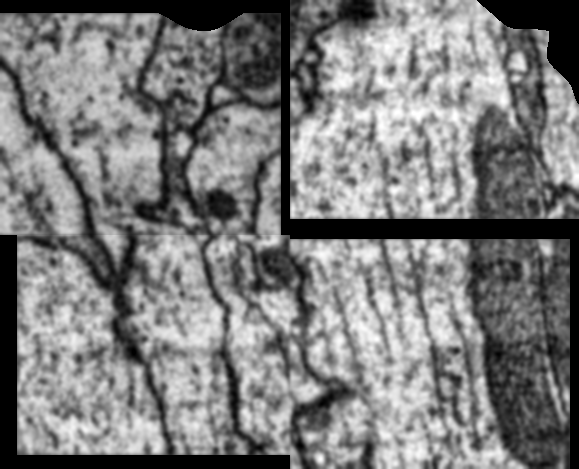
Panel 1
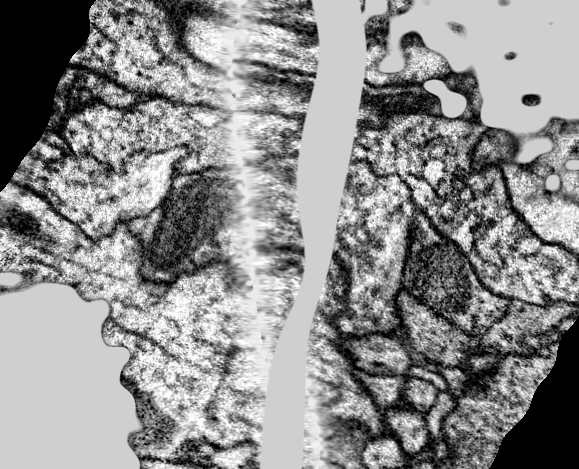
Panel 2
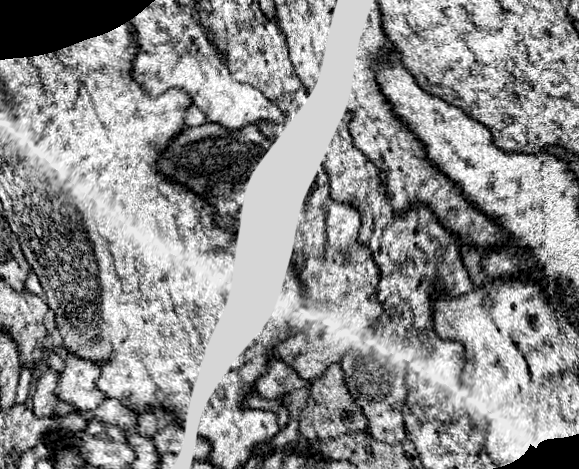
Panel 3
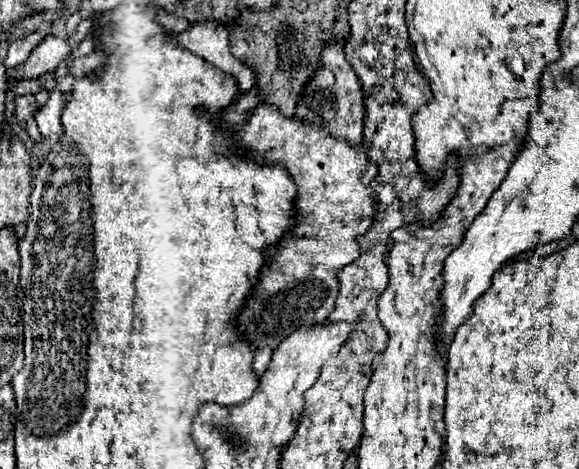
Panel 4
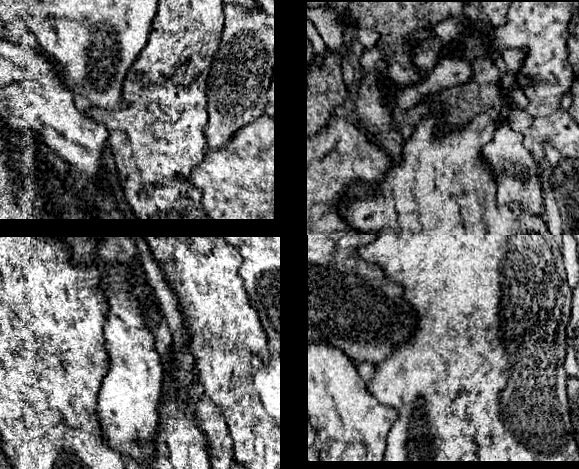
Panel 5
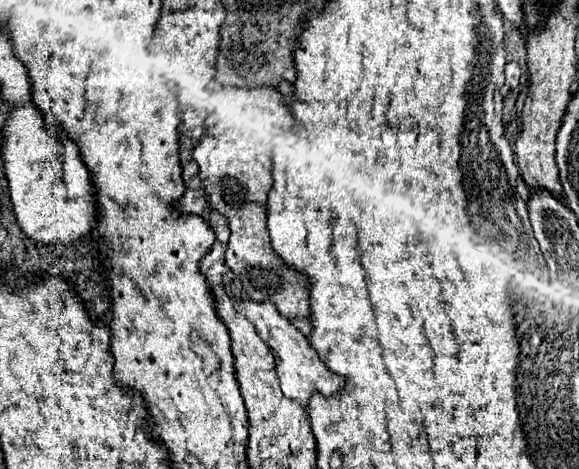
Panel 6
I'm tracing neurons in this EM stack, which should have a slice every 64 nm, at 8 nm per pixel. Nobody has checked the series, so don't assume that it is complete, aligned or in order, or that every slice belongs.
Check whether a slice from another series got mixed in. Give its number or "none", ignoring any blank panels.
none

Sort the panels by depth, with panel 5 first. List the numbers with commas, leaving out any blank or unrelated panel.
5, 2, 3, 4, 1, 6

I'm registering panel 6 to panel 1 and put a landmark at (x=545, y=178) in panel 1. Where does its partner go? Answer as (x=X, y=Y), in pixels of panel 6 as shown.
(x=522, y=189)

